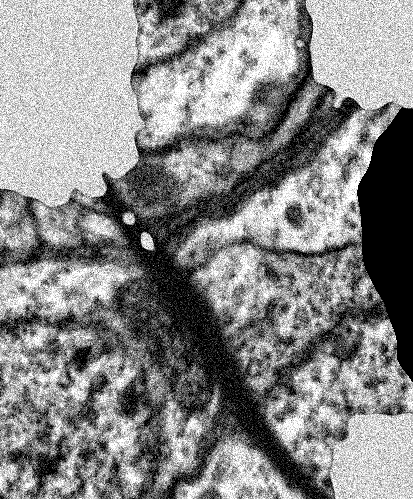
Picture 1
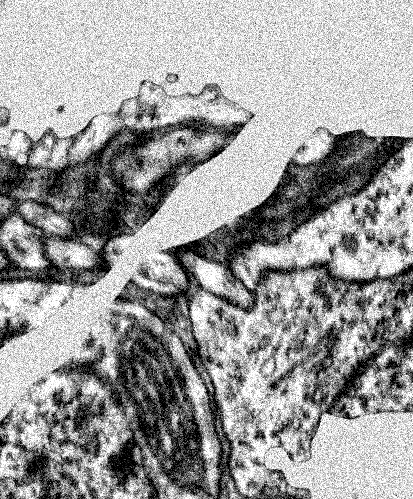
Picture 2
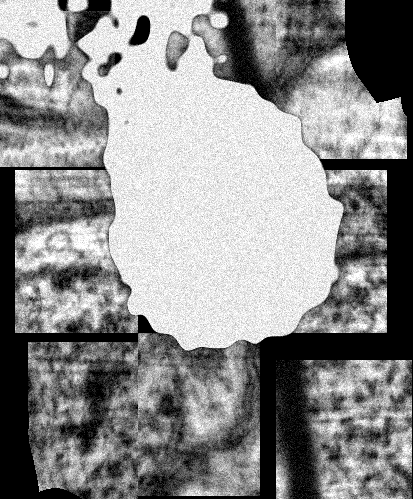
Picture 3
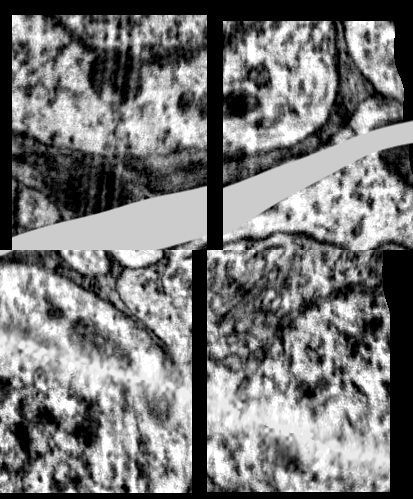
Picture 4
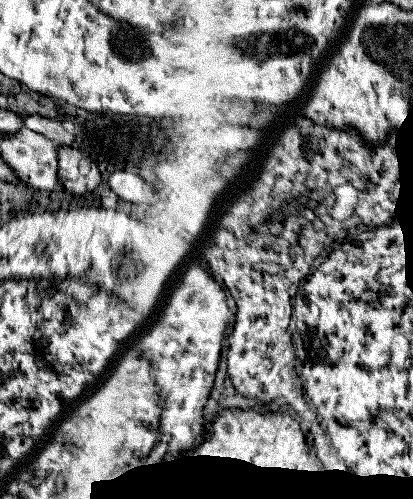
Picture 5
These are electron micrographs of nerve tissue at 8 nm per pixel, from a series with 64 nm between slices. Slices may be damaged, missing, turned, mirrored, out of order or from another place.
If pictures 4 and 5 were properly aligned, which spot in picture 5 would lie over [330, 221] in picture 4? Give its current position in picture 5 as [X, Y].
[325, 108]

